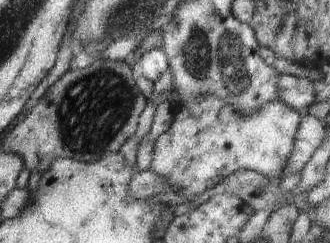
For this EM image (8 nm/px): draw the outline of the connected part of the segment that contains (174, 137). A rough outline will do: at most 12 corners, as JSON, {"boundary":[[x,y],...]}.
{"boundary":[[180,98],[150,170],[194,197],[238,170],[281,175],[303,116]]}

